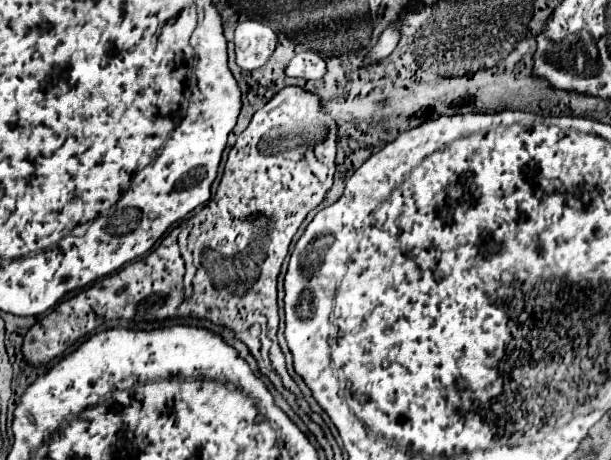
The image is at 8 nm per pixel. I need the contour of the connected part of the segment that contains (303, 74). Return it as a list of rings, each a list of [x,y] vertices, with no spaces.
[[[311,50],[297,53],[285,68],[285,74],[304,80],[320,80],[326,73],[326,62]]]

